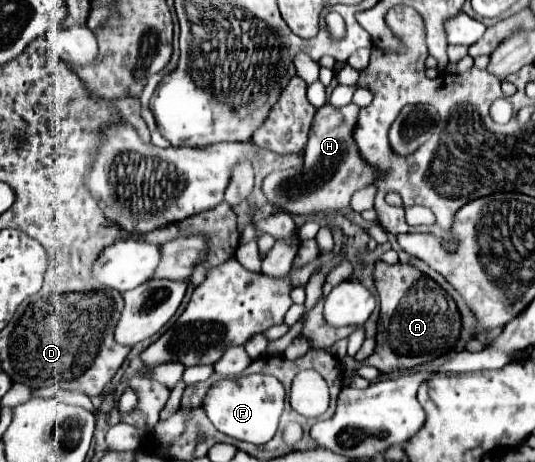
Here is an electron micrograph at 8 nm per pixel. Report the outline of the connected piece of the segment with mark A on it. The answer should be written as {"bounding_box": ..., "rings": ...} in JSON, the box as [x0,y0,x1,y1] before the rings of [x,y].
{"bounding_box":[365,262,461,374],"rings":[[[377,262],[375,264],[375,286],[377,286],[379,300],[381,300],[381,316],[377,324],[377,346],[375,346],[375,352],[369,358],[365,358],[365,364],[375,366],[383,374],[391,374],[391,372],[415,368],[419,364],[427,364],[439,356],[445,356],[451,350],[451,346],[457,344],[459,334],[461,334],[459,308],[455,300],[433,278],[425,276],[411,264]]]}

